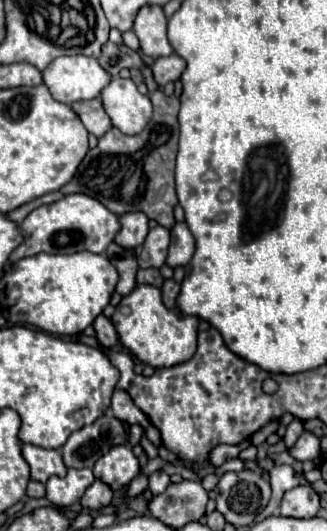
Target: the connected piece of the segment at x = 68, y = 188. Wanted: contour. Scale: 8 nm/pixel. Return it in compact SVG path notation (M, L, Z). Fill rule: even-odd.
M164 91L150 93L154 103L154 113L148 127L138 135L124 135L118 129L108 129L94 149L90 149L80 163L76 175L60 191L64 195L84 193L104 203L112 213L122 215L128 211L144 211L148 219L158 221L162 227L172 227L174 223L174 159L178 151L178 97L166 95Z

